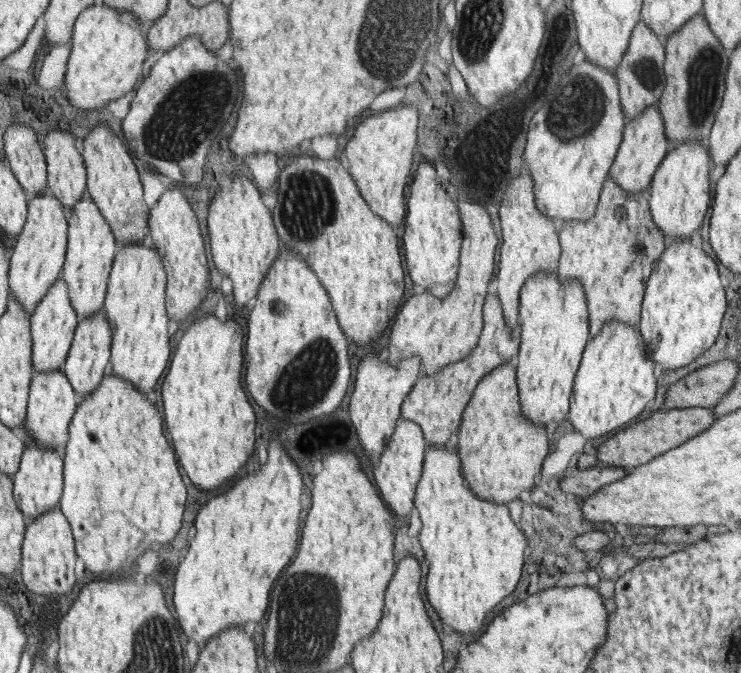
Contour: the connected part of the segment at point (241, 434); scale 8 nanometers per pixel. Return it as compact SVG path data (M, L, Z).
M204 315L194 321L193 325L183 332L182 338L175 347L173 361L170 362L169 373L162 384L162 406L164 406L166 428L172 434L174 448L178 450L178 458L182 458L182 468L186 476L194 482L196 490L202 490L206 496L214 490L224 490L226 484L240 472L240 468L254 454L254 408L246 396L242 386L242 348L244 348L242 332L236 319L227 319L222 323L215 315Z

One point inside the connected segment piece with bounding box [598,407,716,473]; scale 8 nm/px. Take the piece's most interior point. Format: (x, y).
(636, 445)

